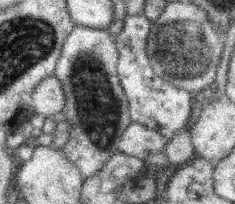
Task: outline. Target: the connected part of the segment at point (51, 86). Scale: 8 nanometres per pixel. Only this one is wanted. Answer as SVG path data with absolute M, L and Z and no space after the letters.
M54 75L46 77L34 89L32 109L36 111L37 115L53 118L55 114L64 111L65 97L60 80Z

